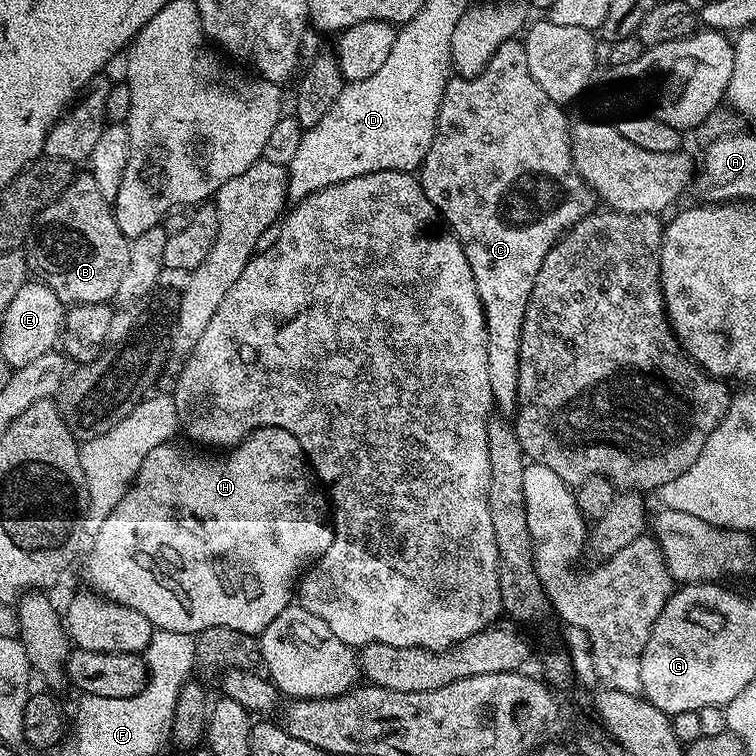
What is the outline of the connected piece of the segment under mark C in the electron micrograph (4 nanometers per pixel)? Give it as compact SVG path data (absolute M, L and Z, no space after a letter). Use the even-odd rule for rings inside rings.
M508 39L498 46L489 60L489 64L476 77L449 79L446 90L442 94L442 102L436 119L434 142L430 142L430 150L424 163L418 169L418 179L426 198L436 207L437 212L446 221L447 227L458 237L464 247L466 258L470 262L470 270L474 274L474 286L478 286L480 301L484 307L484 321L488 331L486 342L486 362L490 370L490 390L492 403L501 413L512 414L516 410L518 394L518 354L520 353L520 335L522 322L526 314L526 302L530 298L530 290L534 290L534 278L538 278L538 270L542 270L542 258L550 254L550 250L560 241L565 232L569 232L582 218L589 216L598 204L598 197L589 188L587 182L578 174L572 161L572 137L570 135L570 119L561 105L554 103L550 94L534 82L534 74L530 74L530 66L526 66L526 50L519 39Z

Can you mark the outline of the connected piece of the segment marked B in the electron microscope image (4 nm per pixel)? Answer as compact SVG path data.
M73 175L72 184L66 186L62 195L41 208L26 236L26 255L31 275L38 278L39 283L50 286L50 290L58 294L65 306L109 303L111 296L119 293L122 278L130 265L131 243L122 230L118 230L113 205L102 198L102 190L98 190L98 182L94 182L92 175L83 175Z

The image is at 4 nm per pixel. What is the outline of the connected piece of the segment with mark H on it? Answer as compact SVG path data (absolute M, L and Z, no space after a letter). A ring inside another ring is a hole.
M255 428L248 435L247 440L235 445L231 450L225 451L215 460L212 456L207 456L207 451L197 450L187 443L176 444L169 442L150 450L146 454L146 462L142 462L140 471L136 475L136 481L130 485L127 494L114 506L110 518L102 522L96 536L91 537L90 547L87 549L84 560L84 576L88 579L87 587L105 596L108 600L118 602L122 606L130 606L138 610L150 621L153 629L174 630L175 632L191 632L193 634L202 630L210 630L210 626L230 626L230 630L242 630L242 634L250 634L259 637L261 632L282 614L293 603L294 593L298 588L297 577L302 570L316 563L332 541L332 526L330 519L330 501L322 491L315 475L310 474L310 465L304 455L302 446L290 430L281 428Z

